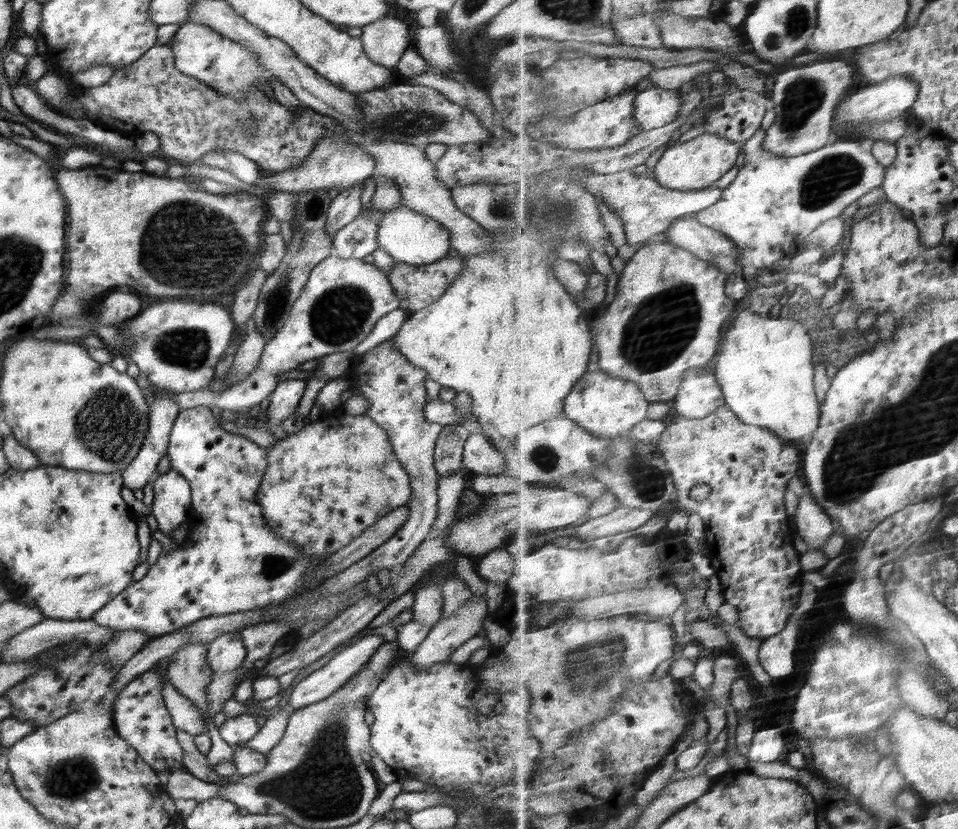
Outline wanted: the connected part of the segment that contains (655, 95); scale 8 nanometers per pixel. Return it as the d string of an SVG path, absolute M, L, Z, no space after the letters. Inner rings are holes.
M655 85L638 94L634 120L642 131L665 127L677 120L682 106L684 99L680 96L680 89L666 89Z

